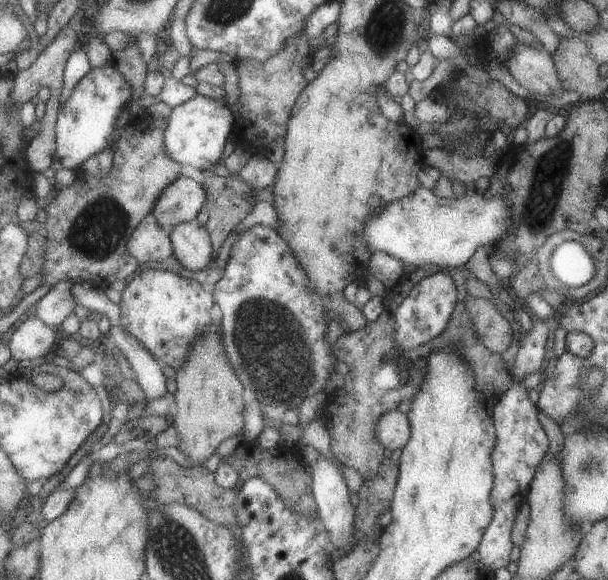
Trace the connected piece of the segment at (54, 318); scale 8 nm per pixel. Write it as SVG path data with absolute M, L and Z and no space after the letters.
M74 280L61 281L41 298L34 307L35 315L61 330L70 315L75 315L75 307L81 305L73 293Z

